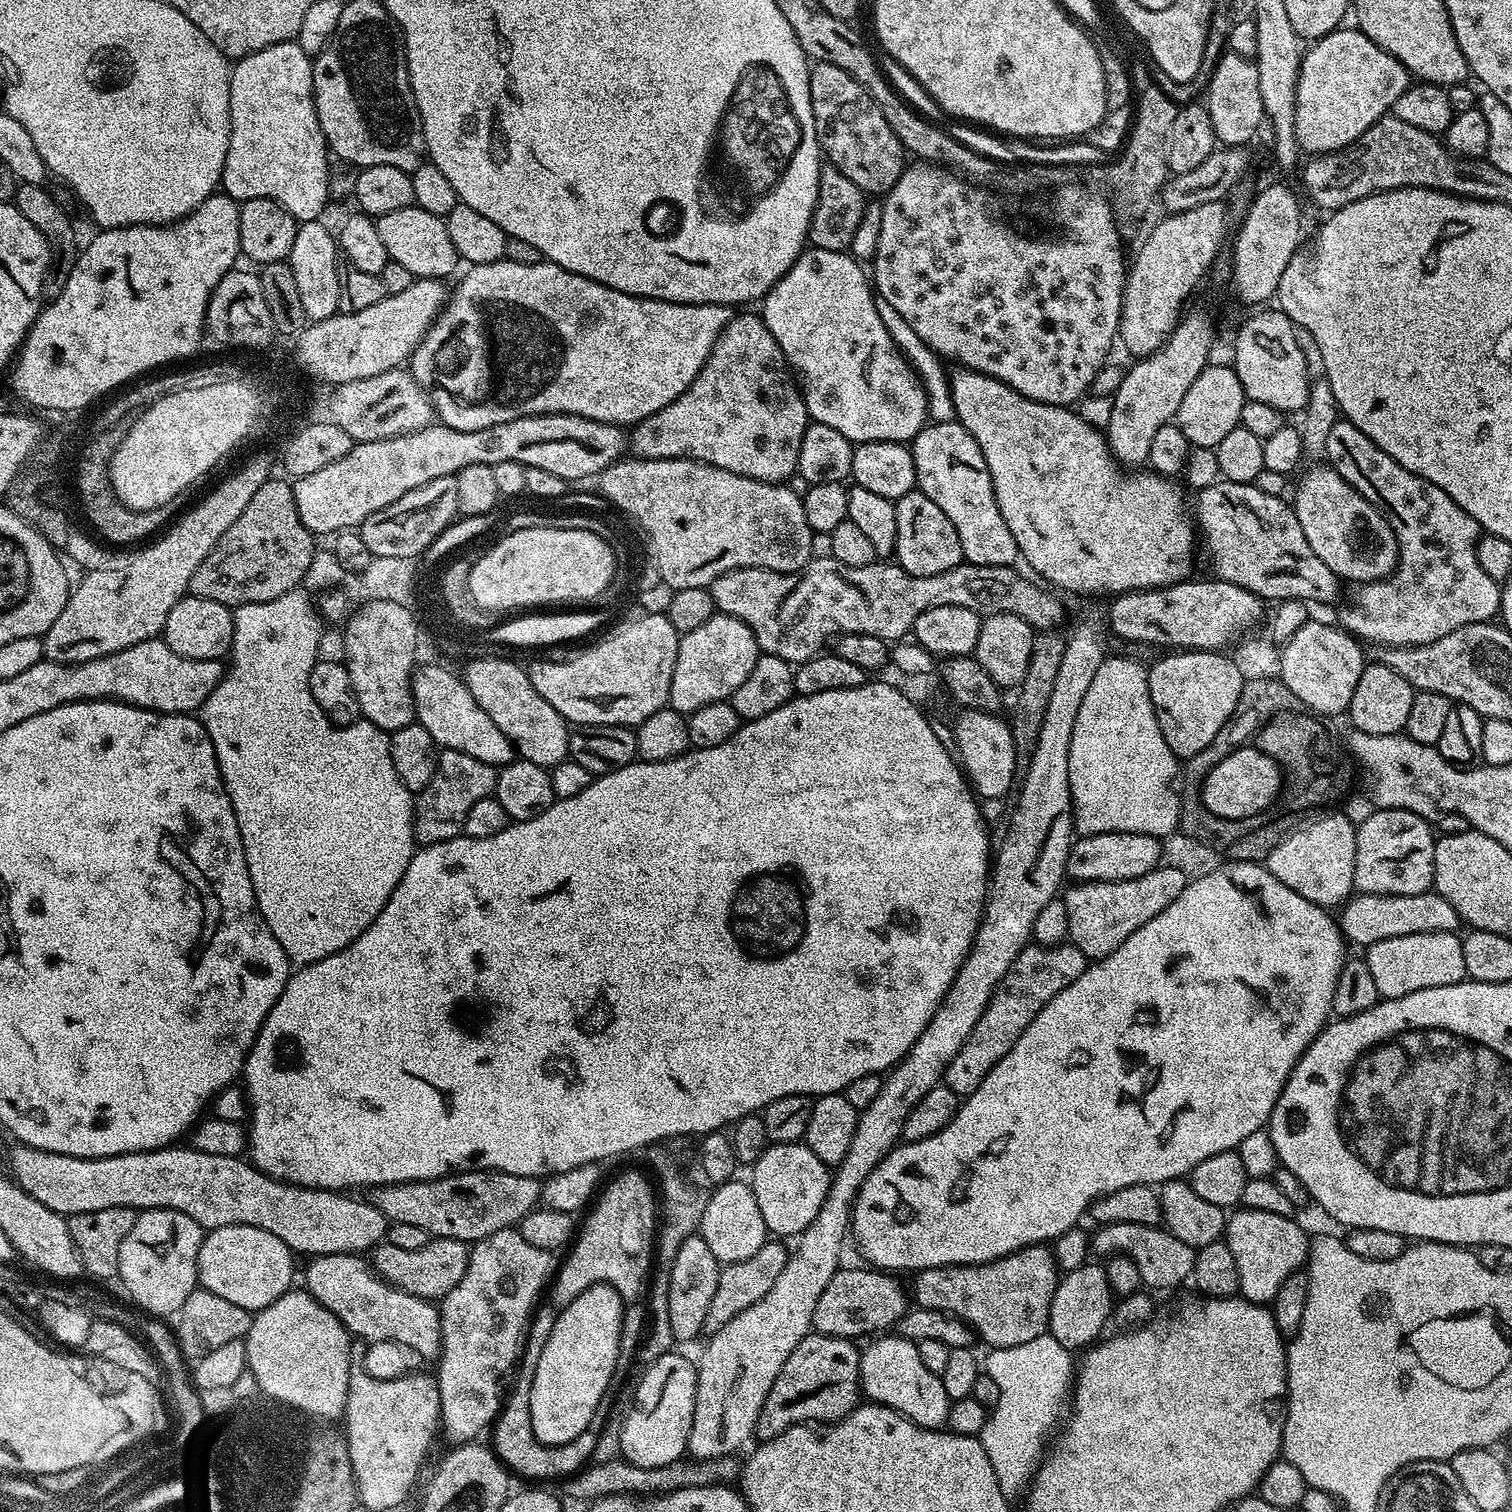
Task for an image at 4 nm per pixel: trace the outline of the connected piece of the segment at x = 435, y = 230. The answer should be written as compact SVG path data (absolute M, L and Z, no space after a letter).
M413 206L377 216L375 222L389 260L399 262L406 270L410 270L413 278L443 281L458 265L454 242L450 242L450 230L446 230L444 225L445 217Z

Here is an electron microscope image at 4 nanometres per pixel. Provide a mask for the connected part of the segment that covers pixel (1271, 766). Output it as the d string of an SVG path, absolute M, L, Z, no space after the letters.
M1255 746L1237 747L1206 775L1200 796L1210 813L1226 819L1250 818L1275 805L1282 791L1282 769Z

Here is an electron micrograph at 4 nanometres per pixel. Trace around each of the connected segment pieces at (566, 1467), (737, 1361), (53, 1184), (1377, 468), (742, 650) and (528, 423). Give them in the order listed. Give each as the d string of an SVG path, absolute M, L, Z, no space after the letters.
M550 1304L539 1305L533 1313L533 1320L528 1325L528 1338L524 1341L524 1350L518 1361L518 1371L515 1373L516 1385L512 1393L507 1393L503 1401L499 1416L491 1425L492 1441L490 1447L501 1464L508 1469L509 1473L525 1476L528 1480L557 1480L575 1476L577 1472L588 1467L595 1457L595 1442L597 1433L587 1431L578 1434L574 1442L566 1442L562 1446L550 1446L538 1442L538 1438L532 1429L530 1422L530 1386L534 1382L534 1370L538 1366L538 1357L542 1354L542 1346L546 1346L546 1338L550 1338L550 1330L556 1321L557 1309Z
M1084 620L1072 633L1067 633L1065 653L1062 655L1062 662L1059 663L1053 694L1050 695L1047 703L1046 714L1038 733L1037 745L1034 747L1026 782L1023 783L1018 808L1007 821L1008 833L1000 844L1000 853L997 856L995 853L994 863L990 868L990 887L984 906L984 917L980 919L972 948L958 970L956 981L942 998L926 1030L922 1030L918 1042L914 1042L914 1046L904 1059L883 1077L884 1085L882 1090L878 1090L878 1098L874 1098L874 1102L870 1102L870 1106L866 1106L857 1115L854 1142L850 1142L850 1150L846 1150L846 1158L842 1158L842 1162L835 1165L831 1173L832 1185L828 1187L826 1202L822 1202L822 1210L818 1210L814 1222L810 1222L810 1226L806 1226L806 1230L801 1232L795 1241L796 1249L794 1247L791 1249L786 1267L783 1268L782 1274L778 1274L774 1286L770 1286L770 1291L763 1298L758 1298L754 1306L742 1310L738 1318L730 1318L730 1322L726 1322L722 1330L711 1333L709 1340L712 1341L705 1346L704 1353L701 1354L700 1360L698 1359L694 1422L690 1426L690 1438L686 1449L691 1459L713 1460L719 1456L731 1456L739 1453L741 1451L739 1448L748 1439L750 1441L753 1439L758 1414L762 1414L764 1403L770 1394L770 1386L774 1386L778 1374L782 1374L782 1366L786 1366L786 1358L790 1358L794 1346L798 1346L798 1342L802 1342L802 1338L813 1331L812 1319L818 1297L822 1295L822 1290L826 1290L830 1278L834 1278L834 1274L842 1267L840 1255L844 1252L844 1239L847 1241L850 1236L852 1206L856 1203L856 1196L860 1192L862 1182L866 1182L868 1175L888 1157L888 1153L893 1148L901 1143L904 1123L910 1110L914 1110L914 1106L918 1106L918 1102L922 1102L922 1098L926 1098L926 1094L930 1094L930 1090L943 1081L948 1064L954 1058L954 1054L958 1054L958 1050L966 1046L966 1038L970 1038L974 1026L978 1026L978 1018L982 1018L1006 970L1010 970L1014 958L1018 958L1018 954L1022 954L1022 950L1027 948L1033 939L1038 914L1041 914L1051 900L1057 899L1061 891L1060 883L1066 880L1068 855L1074 839L1074 809L1072 791L1070 791L1070 738L1074 738L1074 722L1078 722L1078 709L1082 706L1082 698L1086 698L1086 689L1090 686L1094 674L1098 674L1098 666L1102 666L1106 658L1106 651L1104 652L1106 628L1101 621L1100 624L1096 620Z
M17 1143L16 1149L8 1156L8 1168L11 1179L19 1188L26 1194L30 1194L38 1202L42 1202L42 1206L46 1206L50 1210L54 1210L59 1216L70 1217L78 1214L86 1214L90 1210L110 1210L111 1208L134 1208L137 1210L147 1210L149 1208L165 1208L166 1210L178 1210L182 1214L186 1214L186 1218L194 1218L194 1222L198 1222L198 1226L205 1230L221 1228L222 1226L258 1226L258 1230L270 1230L270 1234L274 1234L274 1238L282 1238L282 1242L286 1242L286 1246L291 1248L293 1253L304 1255L304 1258L313 1256L325 1256L326 1254L357 1254L367 1253L369 1250L376 1247L388 1235L388 1226L390 1221L382 1214L382 1210L378 1210L378 1206L374 1206L371 1199L355 1200L355 1195L345 1194L340 1190L329 1190L326 1188L302 1188L298 1184L290 1184L283 1180L276 1180L272 1176L267 1176L265 1172L259 1172L255 1164L247 1159L238 1156L223 1156L222 1154L202 1154L198 1149L191 1146L169 1146L166 1148L155 1148L153 1152L127 1152L126 1154L118 1154L117 1156L107 1156L106 1158L74 1158L66 1154L50 1154L43 1152L37 1148L31 1148L25 1144Z
M1343 418L1337 420L1326 437L1324 456L1330 467L1388 520L1399 548L1395 571L1383 580L1361 583L1355 589L1356 608L1341 610L1339 627L1361 641L1369 640L1372 646L1413 648L1446 638L1446 634L1454 634L1454 630L1462 630L1462 626L1474 622L1487 624L1499 613L1501 585L1490 578L1478 562L1476 547L1482 535L1481 526L1462 510L1462 506L1458 506L1458 502L1454 502L1454 498L1450 498L1450 494L1446 494L1446 490L1438 490L1438 486L1426 482L1418 474L1410 474L1410 470L1394 462L1390 454L1374 446L1358 426Z
M723 614L710 617L702 622L702 626L681 635L678 658L674 662L674 678L670 678L668 704L674 710L690 714L702 706L728 700L734 690L746 682L760 655L758 642L746 622Z
M574 414L514 418L510 422L498 422L498 426L486 426L486 430L454 430L445 424L433 422L427 428L414 430L410 434L353 443L350 454L338 458L338 462L330 462L330 466L322 466L322 470L314 474L295 477L292 493L298 506L298 518L302 518L302 526L323 538L332 531L359 529L360 523L370 518L370 514L390 506L390 502L398 502L402 494L410 494L410 490L418 490L418 486L426 486L426 482L434 482L434 478L455 476L466 466L518 462L523 468L547 470L550 474L558 474L558 478L575 482L587 476L599 477L605 468L621 459L625 450L626 432L621 425L599 424Z

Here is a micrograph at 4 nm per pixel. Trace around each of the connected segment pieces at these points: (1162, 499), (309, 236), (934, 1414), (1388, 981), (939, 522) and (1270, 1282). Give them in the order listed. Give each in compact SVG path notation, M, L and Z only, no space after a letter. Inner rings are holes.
M959 366L953 367L953 369L948 377L951 411L958 423L974 438L974 442L978 442L978 446L982 450L982 458L986 458L986 466L990 470L998 510L1002 514L1006 526L1010 526L1010 534L1014 534L1014 542L1020 550L1022 560L1025 560L1041 576L1041 578L1039 577L1041 581L1049 580L1049 582L1044 582L1051 585L1053 589L1061 588L1061 590L1056 589L1061 593L1077 592L1080 596L1096 596L1099 592L1119 594L1136 592L1139 588L1169 588L1171 584L1180 584L1193 575L1192 543L1198 540L1198 532L1194 527L1194 516L1190 511L1189 501L1188 504L1184 501L1185 489L1183 487L1180 489L1176 485L1175 479L1160 476L1151 470L1122 470L1121 465L1116 463L1115 456L1108 449L1105 433L1099 428L1090 426L1080 416L1079 411L1073 410L1071 407L1034 402L986 374Z
M306 220L297 227L294 246L287 258L298 282L298 294L309 321L330 318L340 312L341 261L338 259L338 240L320 220ZM336 256L337 260L336 261ZM340 263L340 264L339 264Z
M895 1334L869 1339L860 1353L860 1391L873 1404L881 1404L923 1428L943 1429L948 1423L949 1399L939 1376L930 1374L916 1349L916 1341Z
M1431 932L1430 934L1402 934L1402 938L1382 938L1382 942L1367 945L1362 959L1370 966L1370 974L1378 986L1378 994L1385 1000L1402 998L1406 994L1418 994L1418 990L1430 990L1438 986L1454 986L1466 979L1466 961L1462 955L1462 939L1456 932Z
M918 490L907 492L902 499L895 501L896 513L894 522L898 522L896 535L895 563L899 564L903 572L915 576L929 576L942 574L942 570L954 570L964 560L962 542L958 542L958 530L950 523L950 518L926 498Z
M1245 1207L1233 1211L1227 1217L1222 1239L1230 1246L1234 1262L1238 1262L1239 1295L1243 1299L1255 1304L1271 1305L1282 1282L1307 1265L1310 1236L1304 1233L1298 1221L1291 1216L1266 1214L1266 1210Z

